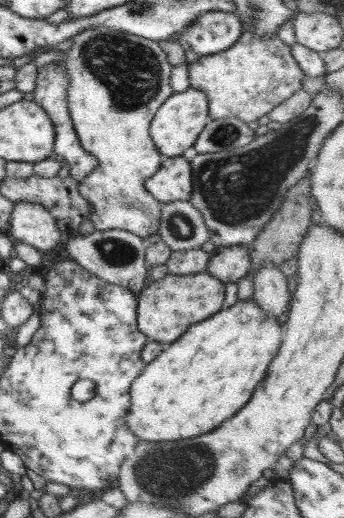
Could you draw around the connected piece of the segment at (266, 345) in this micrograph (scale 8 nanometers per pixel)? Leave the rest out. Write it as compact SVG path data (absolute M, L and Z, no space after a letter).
M253 299L239 300L229 309L217 311L204 323L196 323L146 365L142 375L134 379L130 389L128 427L142 441L176 441L188 439L216 429L244 407L256 386L265 378L268 366L278 353L282 341L282 326L277 319L266 315Z

